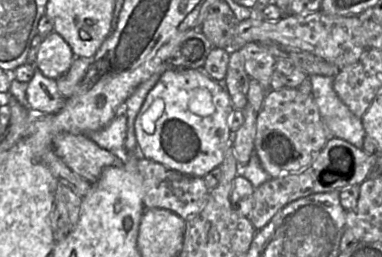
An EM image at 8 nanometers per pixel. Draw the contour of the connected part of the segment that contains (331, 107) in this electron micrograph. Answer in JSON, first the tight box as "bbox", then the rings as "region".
{"bbox":[308,74,366,150],"region":[[[313,74],[308,78],[312,84],[311,94],[330,134],[363,150],[366,133],[361,119],[337,95],[333,88],[333,77]]]}

